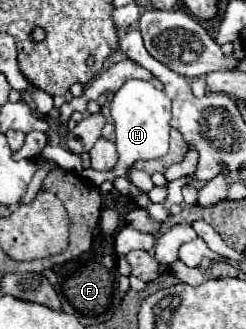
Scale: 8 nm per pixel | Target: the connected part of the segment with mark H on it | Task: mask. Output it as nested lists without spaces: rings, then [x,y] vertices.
[[[126,80],[126,84],[112,96],[110,110],[116,126],[116,146],[118,146],[118,162],[114,168],[104,172],[84,170],[82,178],[90,180],[94,186],[100,186],[104,180],[114,182],[118,176],[126,176],[128,168],[136,160],[162,158],[168,152],[168,136],[170,136],[170,119],[172,104],[170,98],[158,90],[152,82],[146,80]]]

